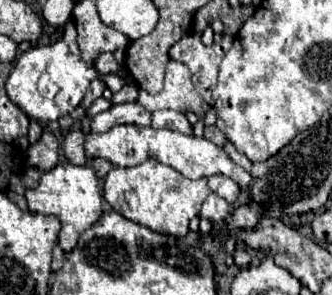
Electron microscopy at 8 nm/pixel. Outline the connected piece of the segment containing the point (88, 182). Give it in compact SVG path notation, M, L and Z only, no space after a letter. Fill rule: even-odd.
M59 163L51 171L43 173L39 185L35 189L25 189L25 199L31 211L35 213L53 213L61 219L61 233L59 233L59 247L63 251L71 251L77 245L79 235L89 229L103 213L103 193L99 187L99 179L89 165L73 165L73 163Z

